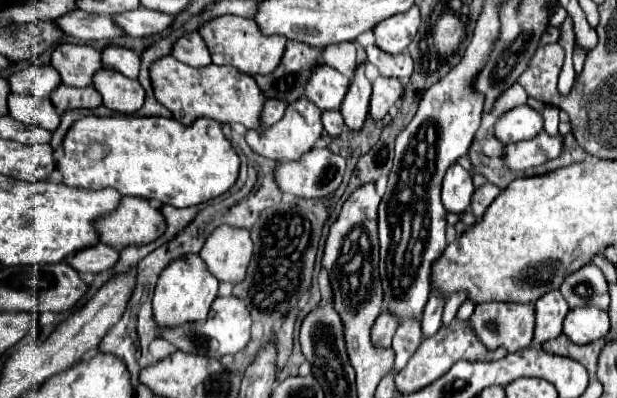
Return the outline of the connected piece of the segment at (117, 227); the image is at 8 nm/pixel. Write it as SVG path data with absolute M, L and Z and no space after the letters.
M123 197L111 213L95 221L101 243L117 251L127 245L141 245L157 239L165 231L165 219L159 209L151 207L147 199Z

